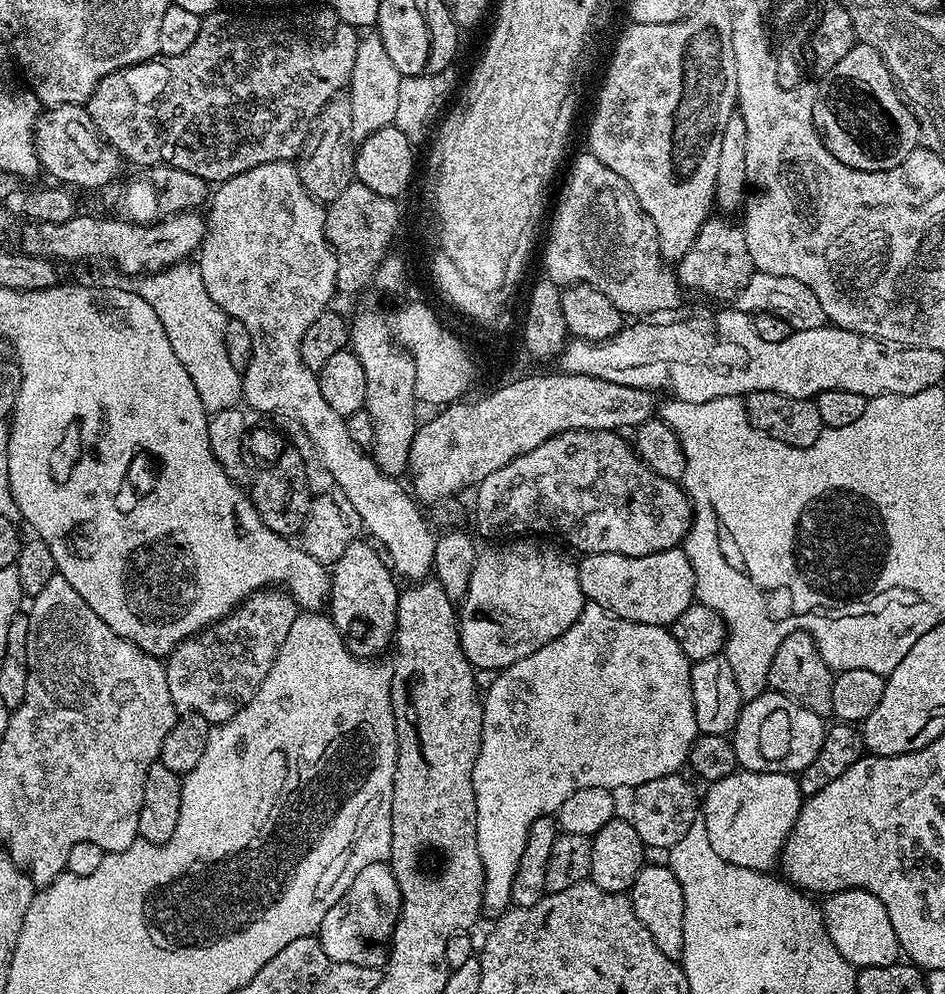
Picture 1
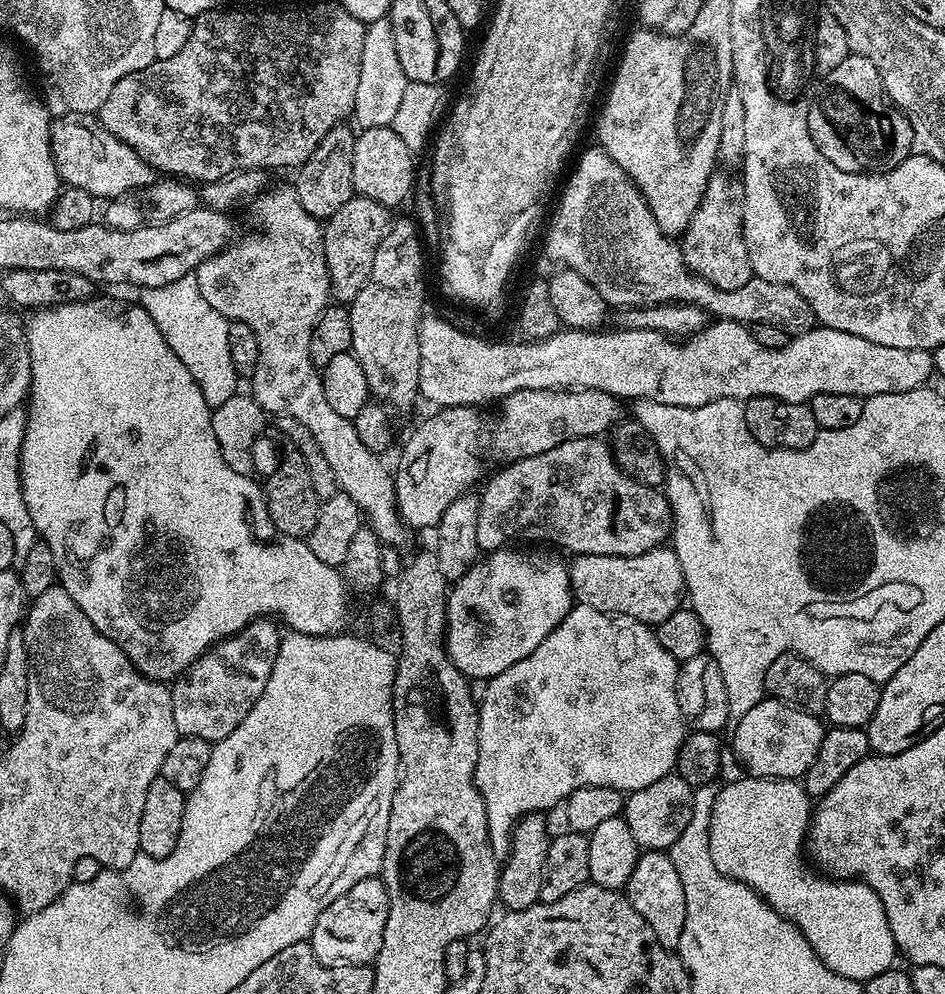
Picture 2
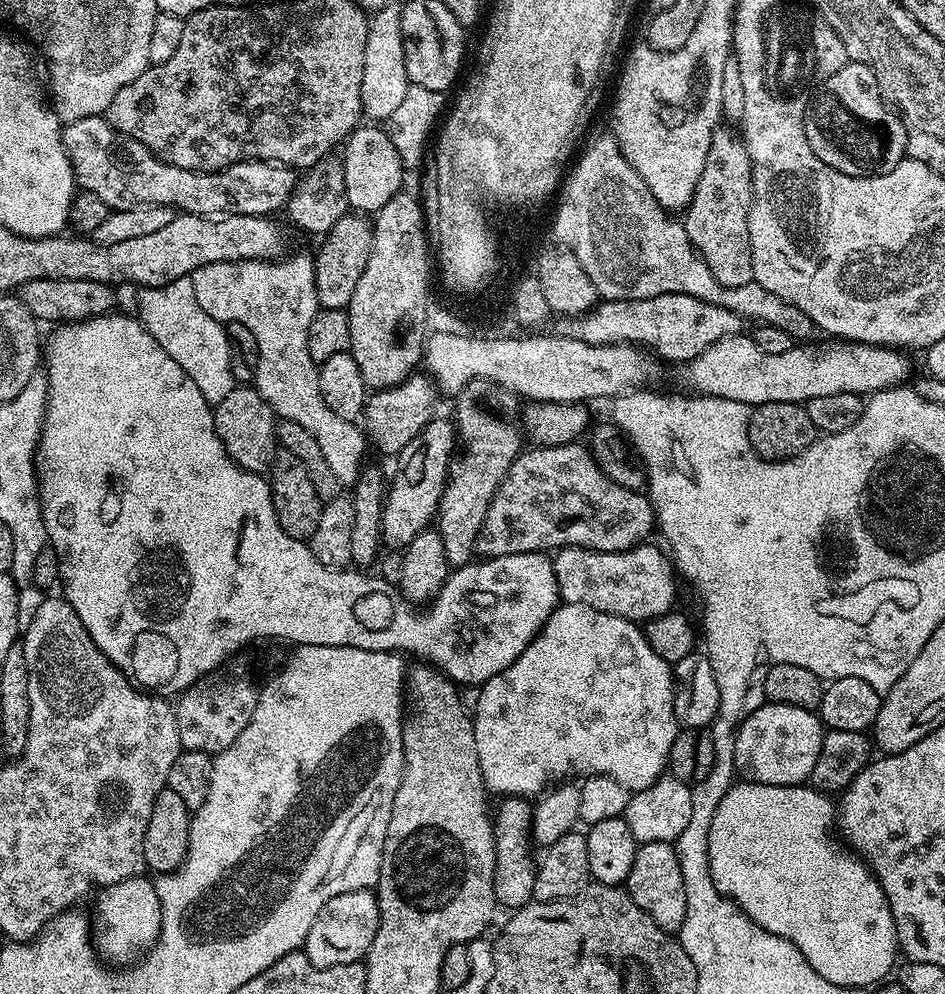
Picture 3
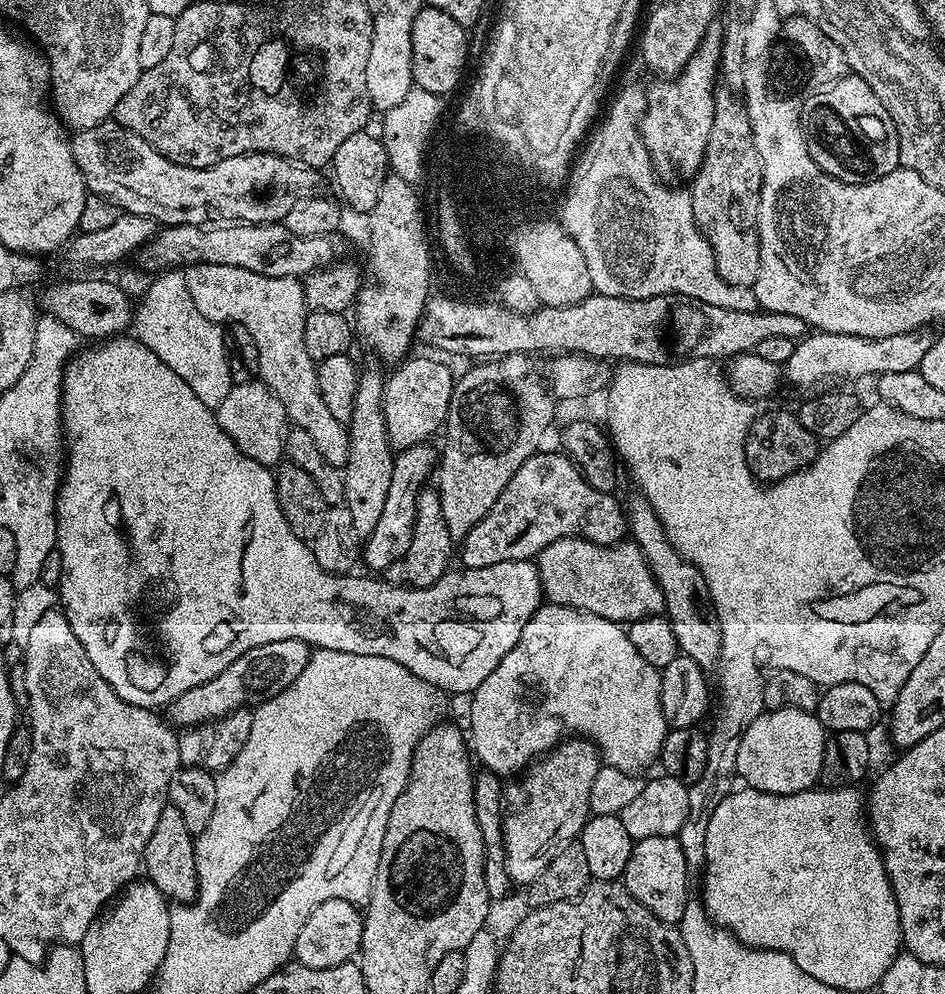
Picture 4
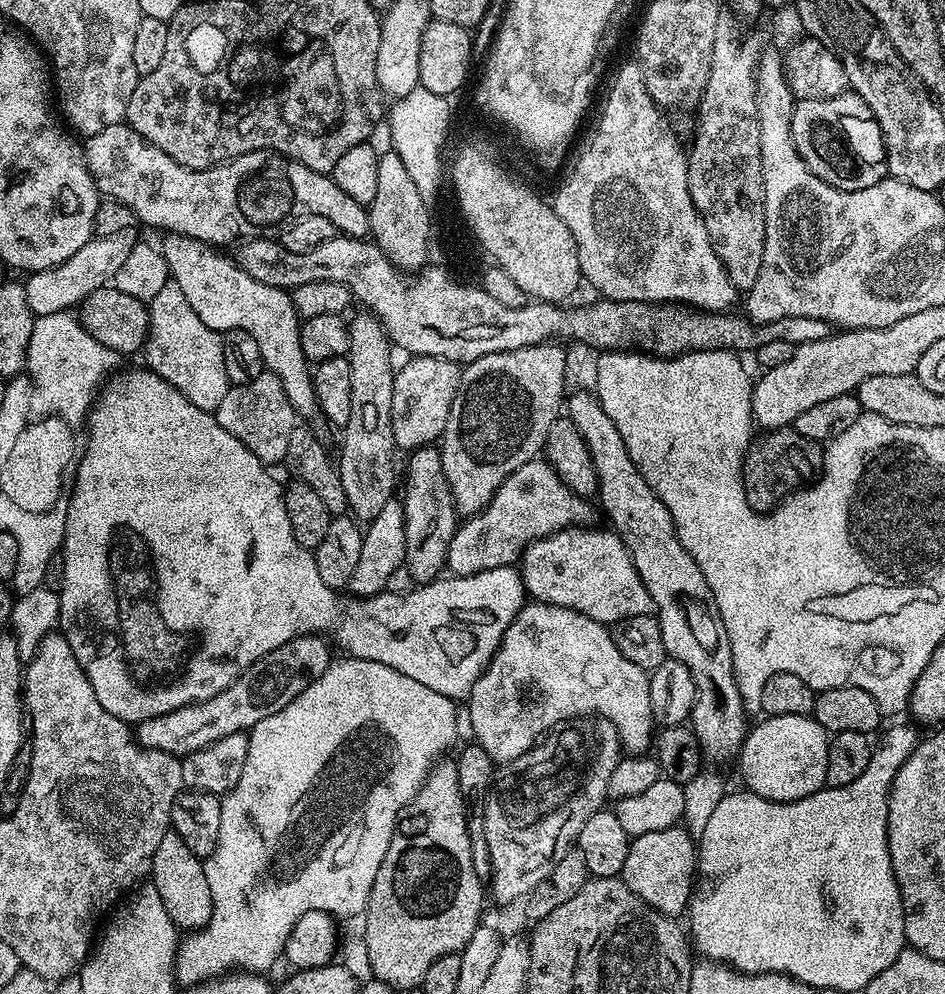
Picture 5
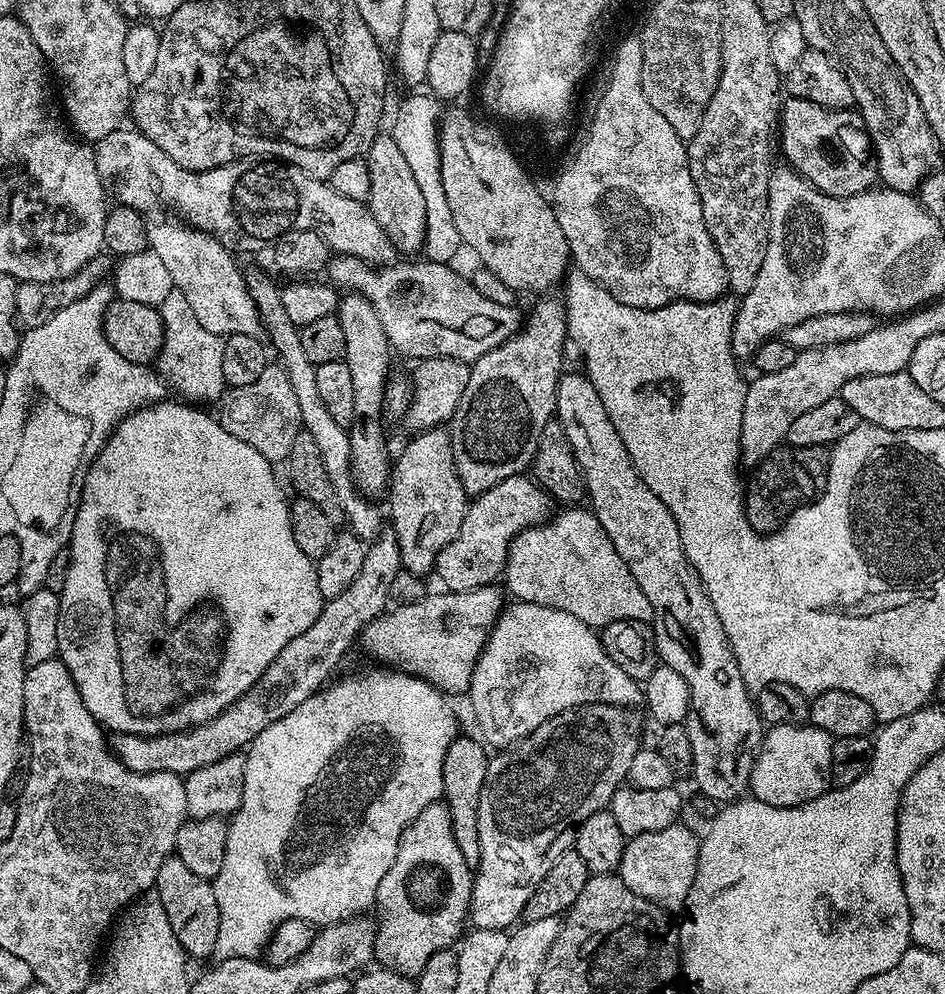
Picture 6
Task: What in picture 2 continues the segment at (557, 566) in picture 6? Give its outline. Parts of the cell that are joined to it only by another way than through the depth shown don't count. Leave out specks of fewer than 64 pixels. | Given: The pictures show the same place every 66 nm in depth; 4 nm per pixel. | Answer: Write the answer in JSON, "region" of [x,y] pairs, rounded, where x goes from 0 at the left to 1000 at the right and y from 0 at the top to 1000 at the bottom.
{"region":[[[707,549],[690,551],[674,559],[620,557],[606,564],[601,573],[606,601],[615,608],[629,610],[629,614],[666,620],[693,630],[719,614],[726,600],[722,569]]]}

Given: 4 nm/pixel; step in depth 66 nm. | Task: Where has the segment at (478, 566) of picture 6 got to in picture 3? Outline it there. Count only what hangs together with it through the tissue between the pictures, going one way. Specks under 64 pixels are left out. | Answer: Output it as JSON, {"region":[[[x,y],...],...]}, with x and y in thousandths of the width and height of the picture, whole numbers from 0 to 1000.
{"region":[[[606,445],[603,447],[592,447],[585,451],[575,449],[563,449],[563,452],[561,451],[562,450],[551,454],[550,459],[542,466],[540,473],[535,477],[535,481],[531,481],[531,485],[519,505],[519,513],[514,513],[514,521],[510,525],[510,533],[504,542],[504,553],[509,560],[539,559],[540,557],[552,557],[553,555],[579,556],[581,553],[592,553],[596,550],[623,551],[624,553],[633,553],[634,555],[661,555],[668,551],[674,551],[675,548],[683,546],[683,544],[689,540],[686,538],[692,535],[692,532],[695,530],[694,513],[690,509],[689,502],[687,502],[680,494],[651,487],[651,485],[644,481],[644,479],[641,479],[639,474],[631,468],[626,456],[622,454],[617,446]]]}

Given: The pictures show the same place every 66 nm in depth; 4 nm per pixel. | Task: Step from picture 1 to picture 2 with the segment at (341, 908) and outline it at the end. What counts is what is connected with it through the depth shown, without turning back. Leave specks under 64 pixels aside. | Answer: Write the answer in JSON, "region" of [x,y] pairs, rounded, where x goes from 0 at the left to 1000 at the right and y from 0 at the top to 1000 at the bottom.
{"region":[[[388,881],[383,883],[383,887],[375,887],[375,891],[370,891],[370,895],[366,895],[366,899],[353,903],[353,907],[349,907],[349,911],[345,911],[345,915],[341,915],[341,920],[337,920],[337,924],[332,928],[328,949],[337,968],[341,968],[345,972],[393,971],[404,952],[404,940],[410,923],[411,899],[405,884],[402,881]]]}

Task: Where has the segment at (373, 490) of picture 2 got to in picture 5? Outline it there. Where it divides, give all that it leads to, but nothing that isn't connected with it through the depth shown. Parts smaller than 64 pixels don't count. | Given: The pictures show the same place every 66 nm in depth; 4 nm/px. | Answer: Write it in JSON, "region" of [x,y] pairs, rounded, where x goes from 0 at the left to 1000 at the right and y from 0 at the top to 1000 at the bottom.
{"region":[[[178,235],[172,239],[175,241],[174,247],[171,246],[171,255],[178,266],[181,285],[187,286],[193,291],[193,296],[197,296],[197,304],[201,304],[205,316],[210,316],[210,320],[214,320],[214,324],[218,324],[218,328],[222,328],[234,336],[241,334],[244,330],[260,332],[260,336],[265,336],[265,340],[269,340],[269,344],[273,344],[273,352],[277,352],[280,371],[289,374],[298,384],[298,392],[303,392],[303,400],[314,420],[322,421],[322,419],[330,418],[333,420],[337,411],[330,387],[330,370],[326,361],[320,356],[317,347],[320,319],[314,314],[308,297],[302,291],[291,290],[265,280],[265,276],[260,276],[249,265],[229,266],[229,258],[224,255],[228,253],[214,241],[189,235]]]}

